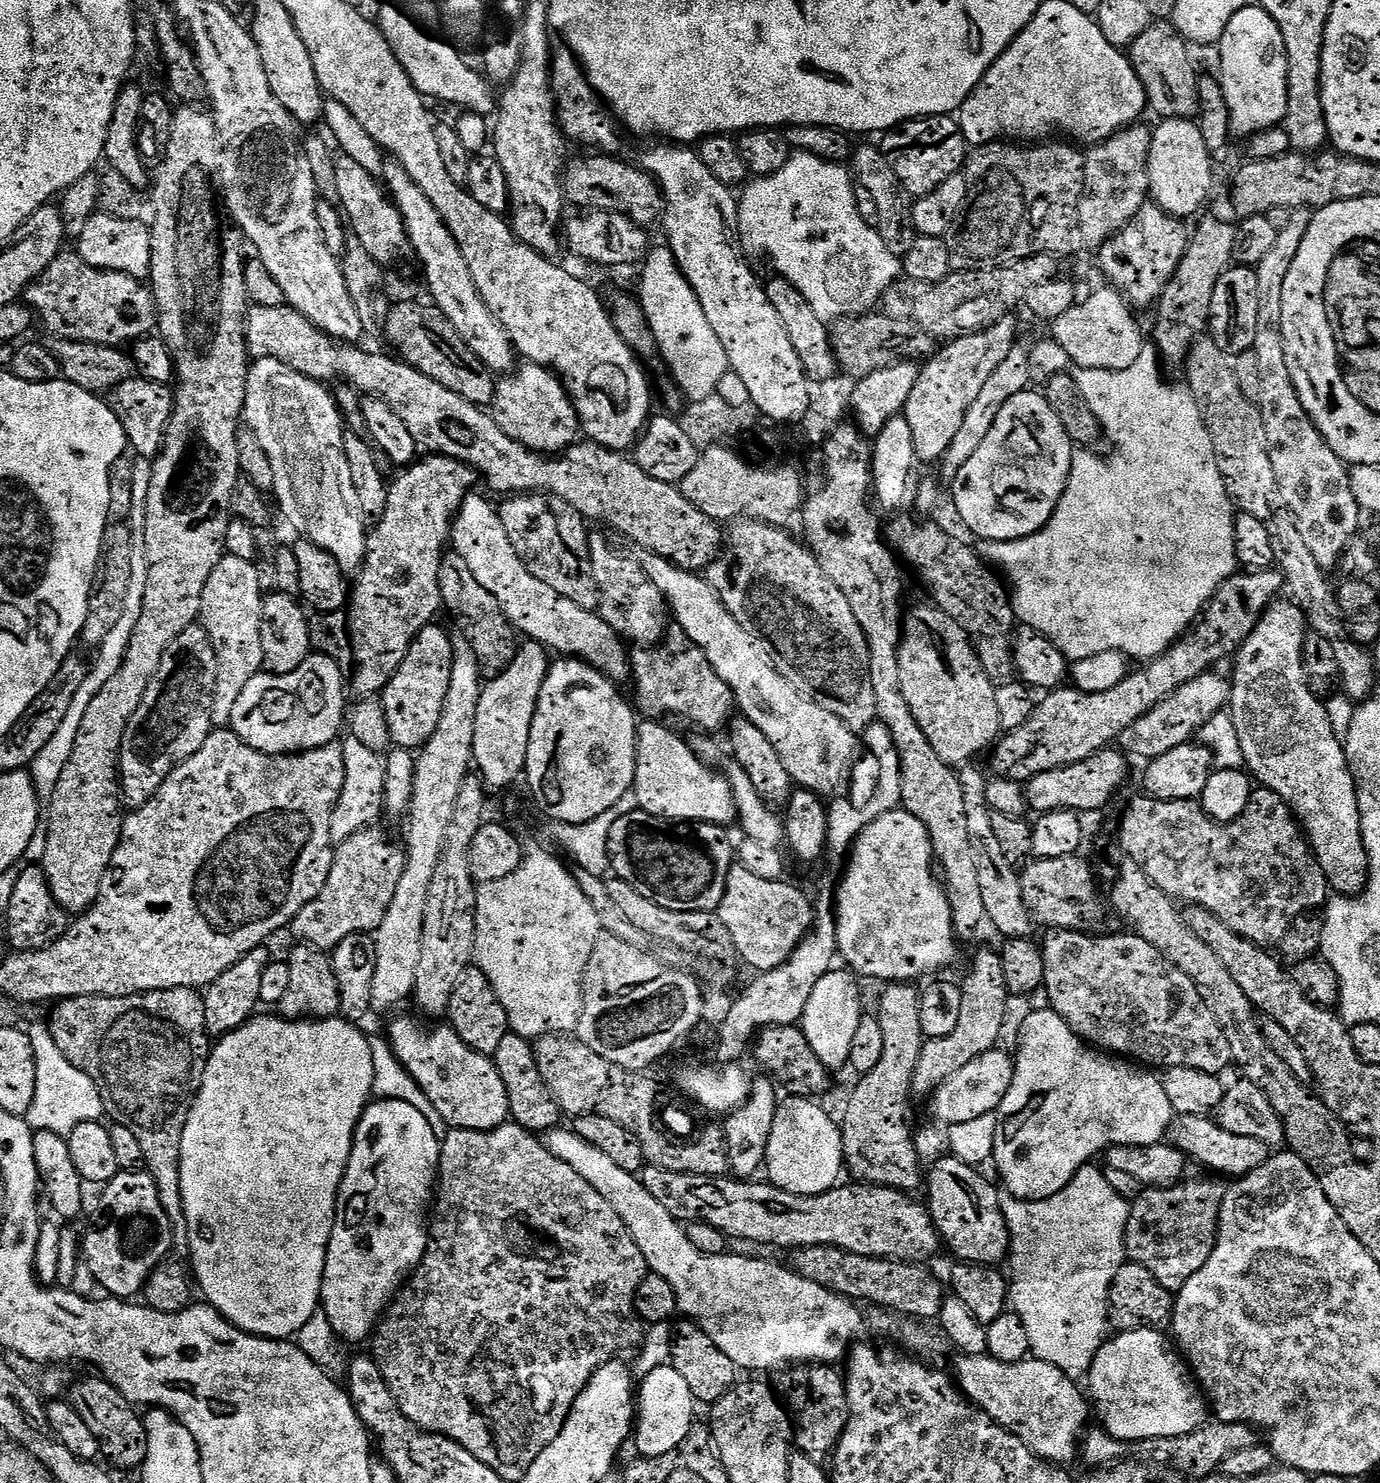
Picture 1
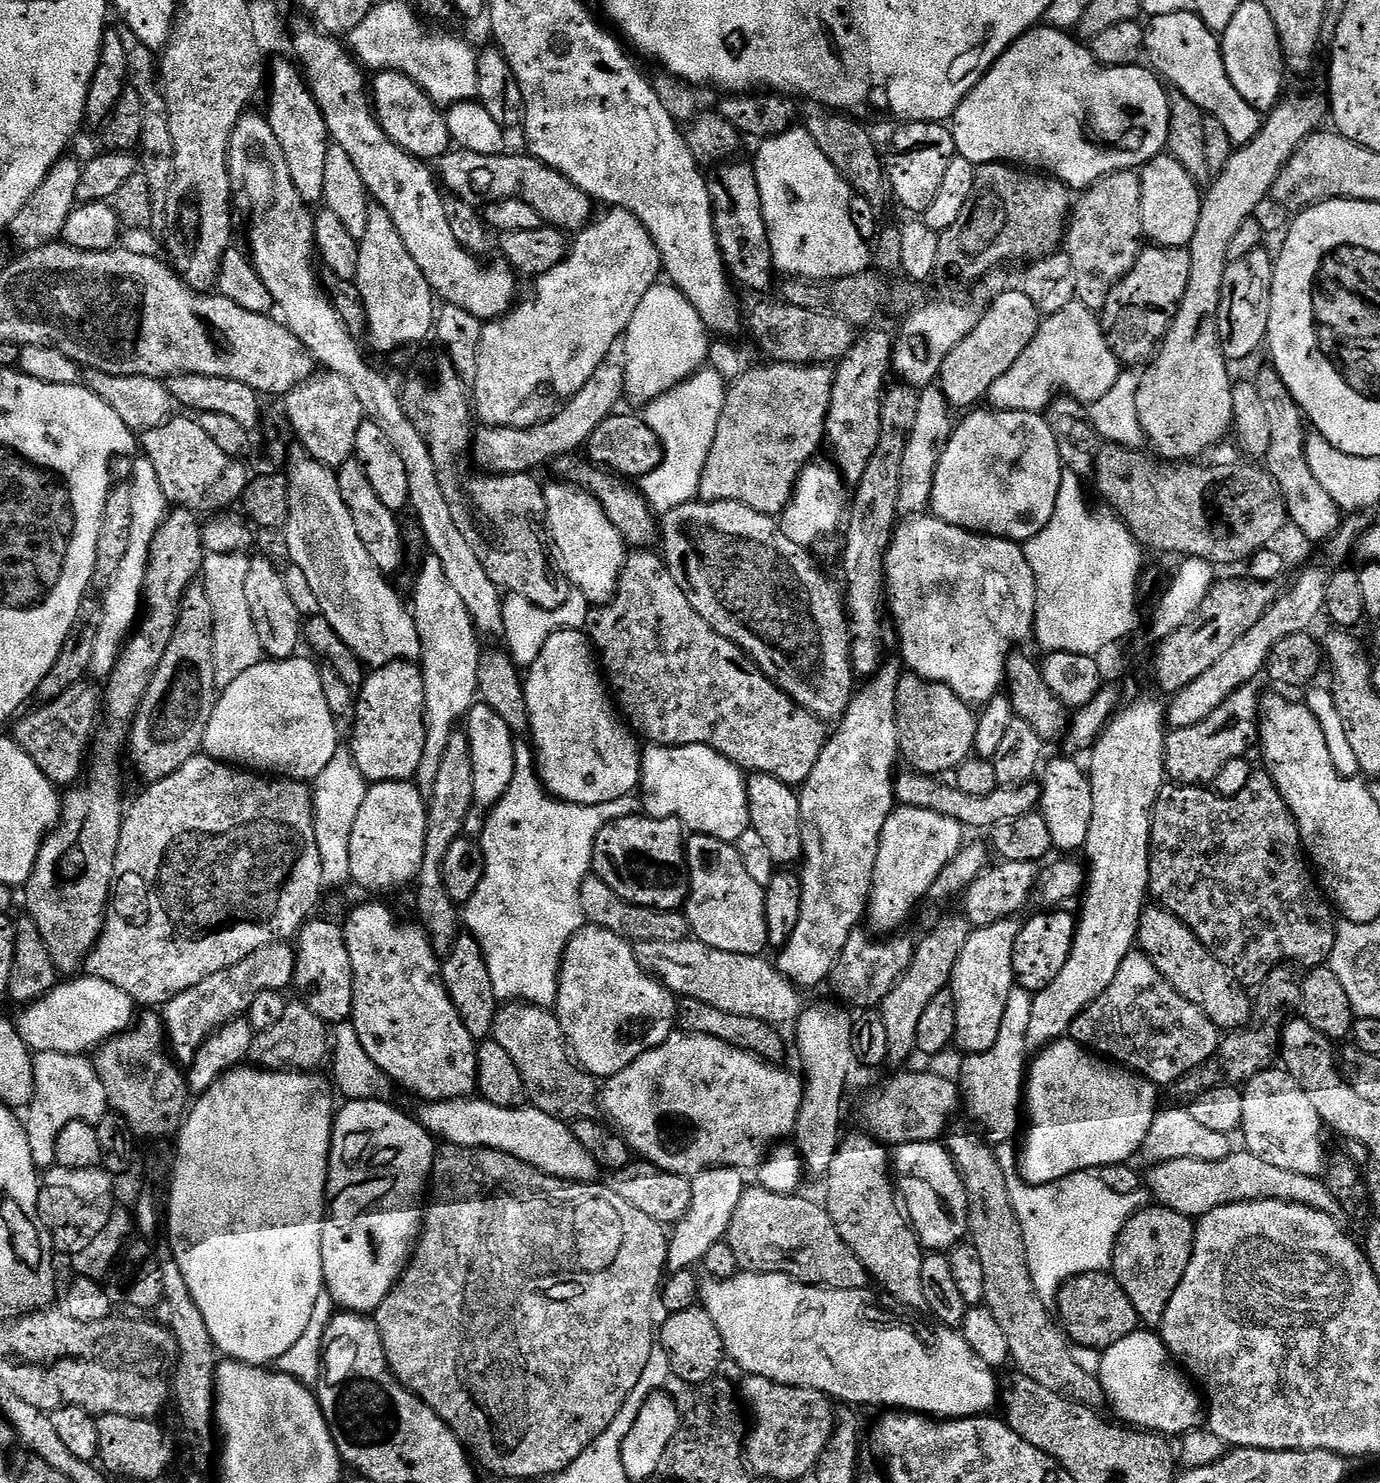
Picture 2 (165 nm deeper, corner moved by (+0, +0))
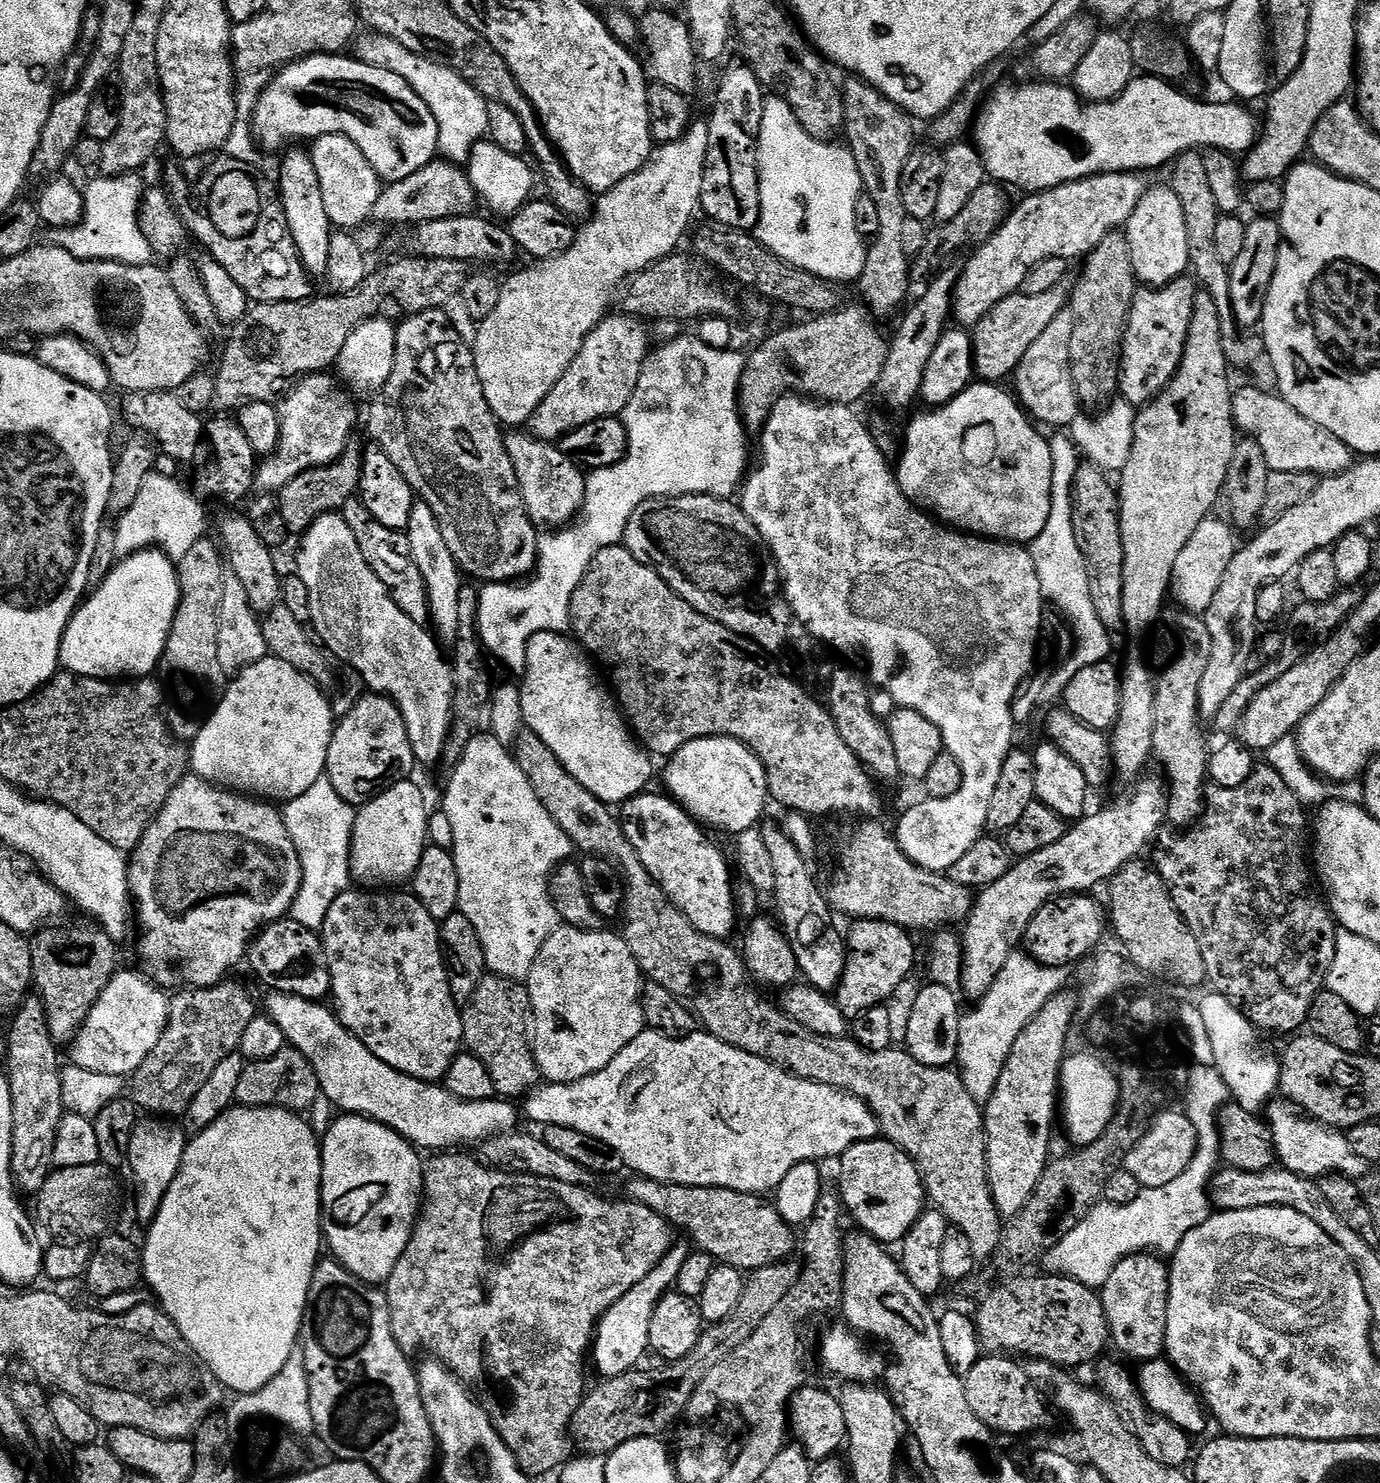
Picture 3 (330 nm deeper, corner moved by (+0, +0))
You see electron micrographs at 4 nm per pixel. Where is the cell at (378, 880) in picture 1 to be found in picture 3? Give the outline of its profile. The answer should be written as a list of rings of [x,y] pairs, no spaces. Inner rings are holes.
[[[232,978],[225,979],[213,988],[198,988],[180,992],[171,997],[168,1005],[168,1025],[158,1038],[158,1046],[146,1057],[146,1062],[138,1066],[138,1070],[130,1077],[130,1096],[136,1101],[137,1109],[146,1111],[156,1118],[180,1118],[187,1112],[190,1102],[198,1098],[198,1090],[206,1086],[206,1078],[214,1074],[218,1062],[222,1058],[233,1055],[242,1042],[242,1034],[246,1025],[254,1022],[258,1008],[252,1001],[252,996],[240,984],[235,984]]]

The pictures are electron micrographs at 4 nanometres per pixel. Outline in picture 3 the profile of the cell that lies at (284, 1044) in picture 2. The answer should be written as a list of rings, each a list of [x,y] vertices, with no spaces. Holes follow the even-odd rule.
[[[285,1046],[274,1058],[266,1058],[266,1062],[245,1063],[242,1079],[238,1082],[236,1104],[245,1108],[285,1108],[287,1112],[307,1113],[307,1108],[321,1099],[322,1093],[318,1074],[314,1074],[314,1066],[300,1051]]]

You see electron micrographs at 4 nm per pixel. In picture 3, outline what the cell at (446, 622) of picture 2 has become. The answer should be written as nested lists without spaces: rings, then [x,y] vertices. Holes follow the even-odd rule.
[[[418,502],[412,507],[406,535],[410,542],[414,562],[418,562],[418,570],[422,570],[422,578],[426,582],[430,614],[432,615],[431,627],[441,641],[455,642],[460,639],[458,594],[462,587],[462,581],[460,581],[462,573],[454,554],[450,554],[450,550],[446,547],[446,541],[442,539],[442,530],[438,526],[438,518],[434,518],[434,510],[430,510],[428,504]]]

